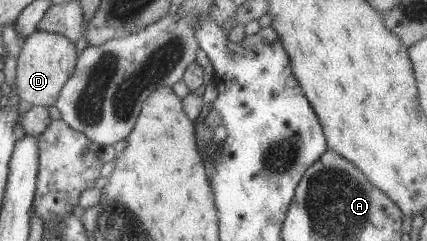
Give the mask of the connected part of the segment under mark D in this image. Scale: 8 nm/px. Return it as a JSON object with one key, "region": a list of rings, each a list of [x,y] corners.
{"region":[[[36,30],[25,38],[24,46],[17,57],[18,67],[16,76],[17,97],[29,105],[52,107],[58,99],[64,84],[74,73],[78,61],[76,46],[72,40],[57,33]]]}

